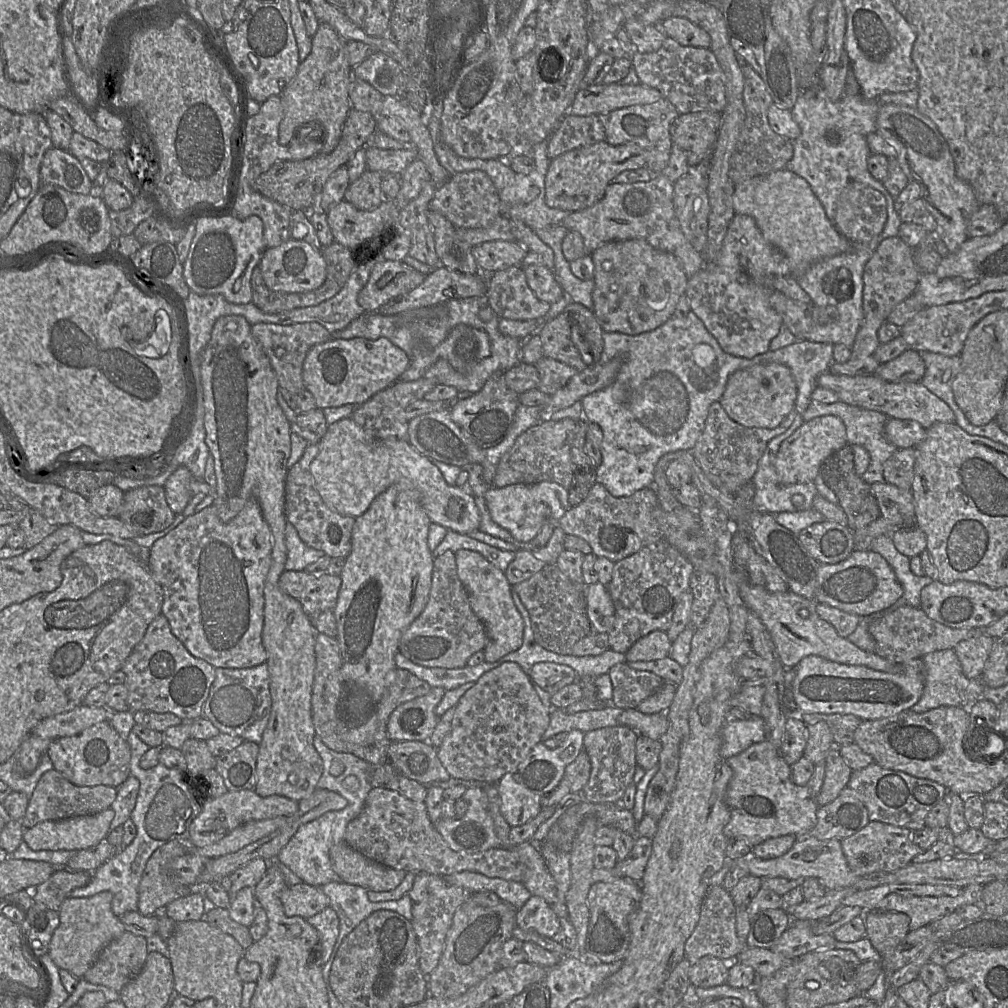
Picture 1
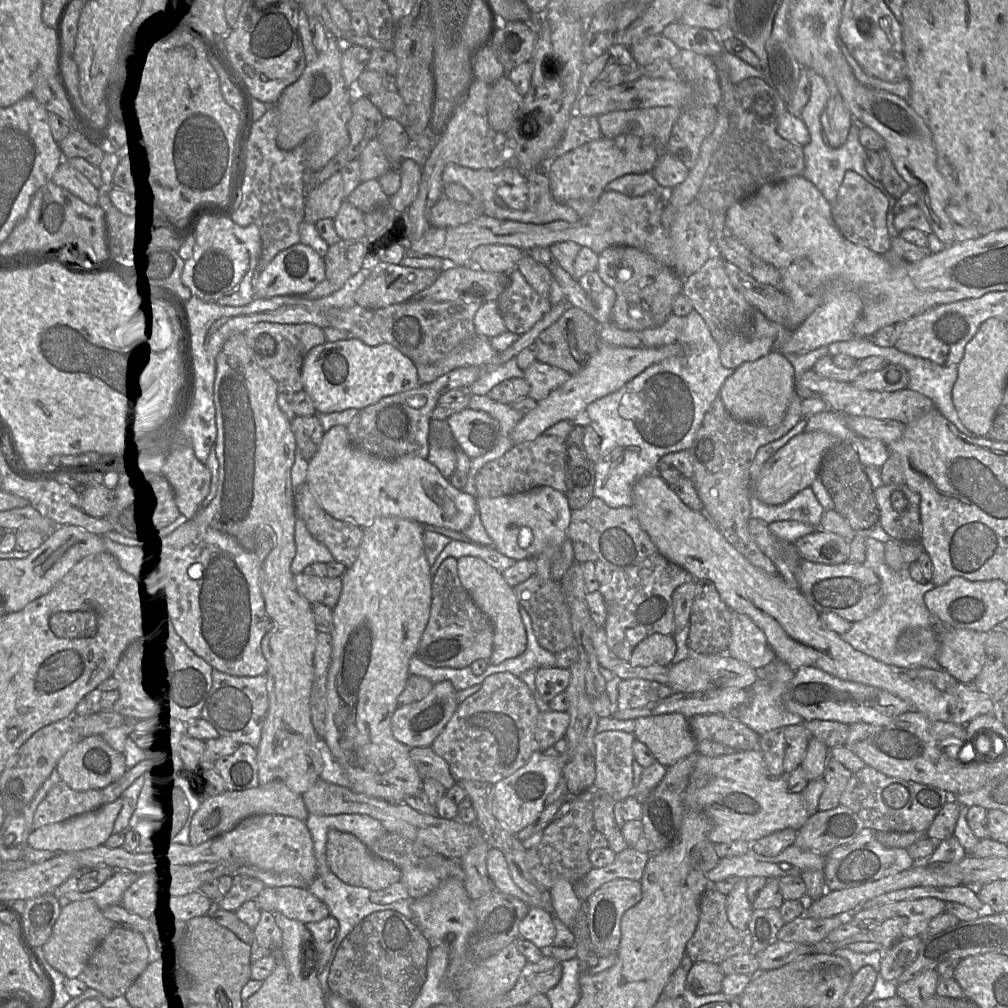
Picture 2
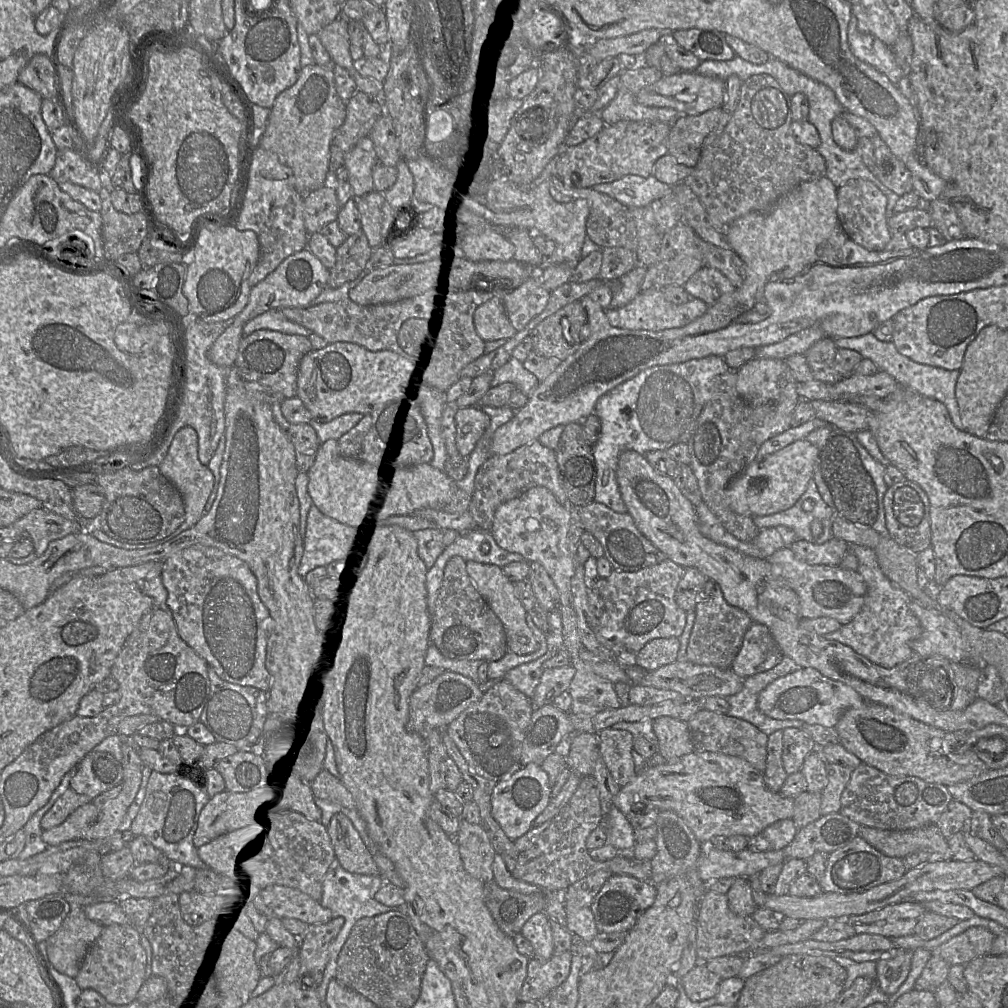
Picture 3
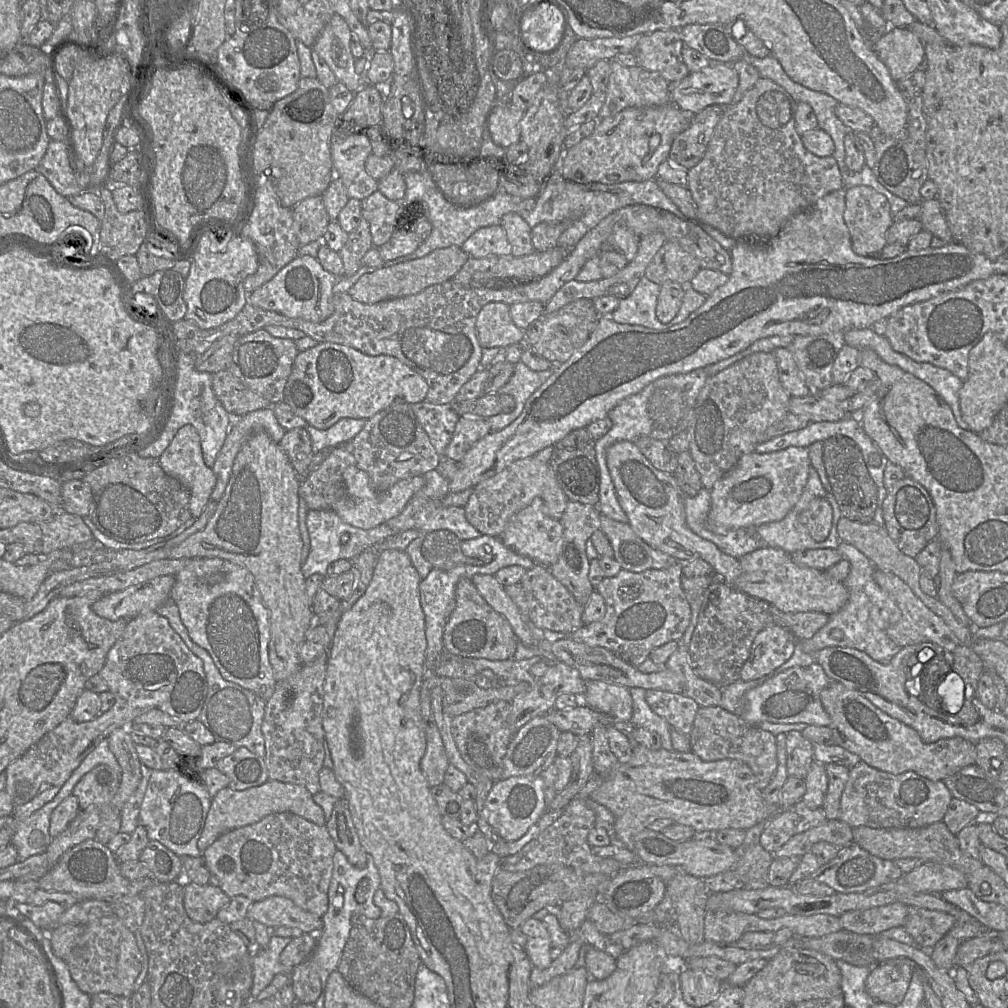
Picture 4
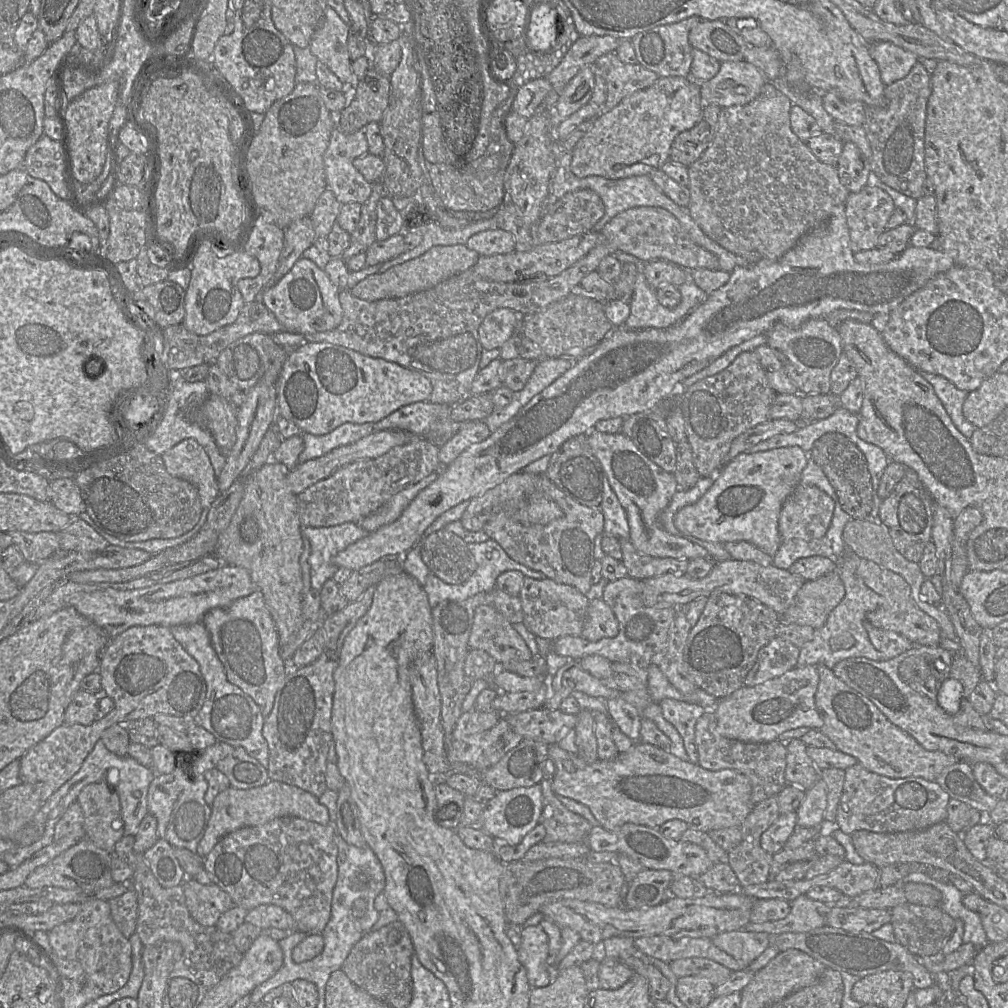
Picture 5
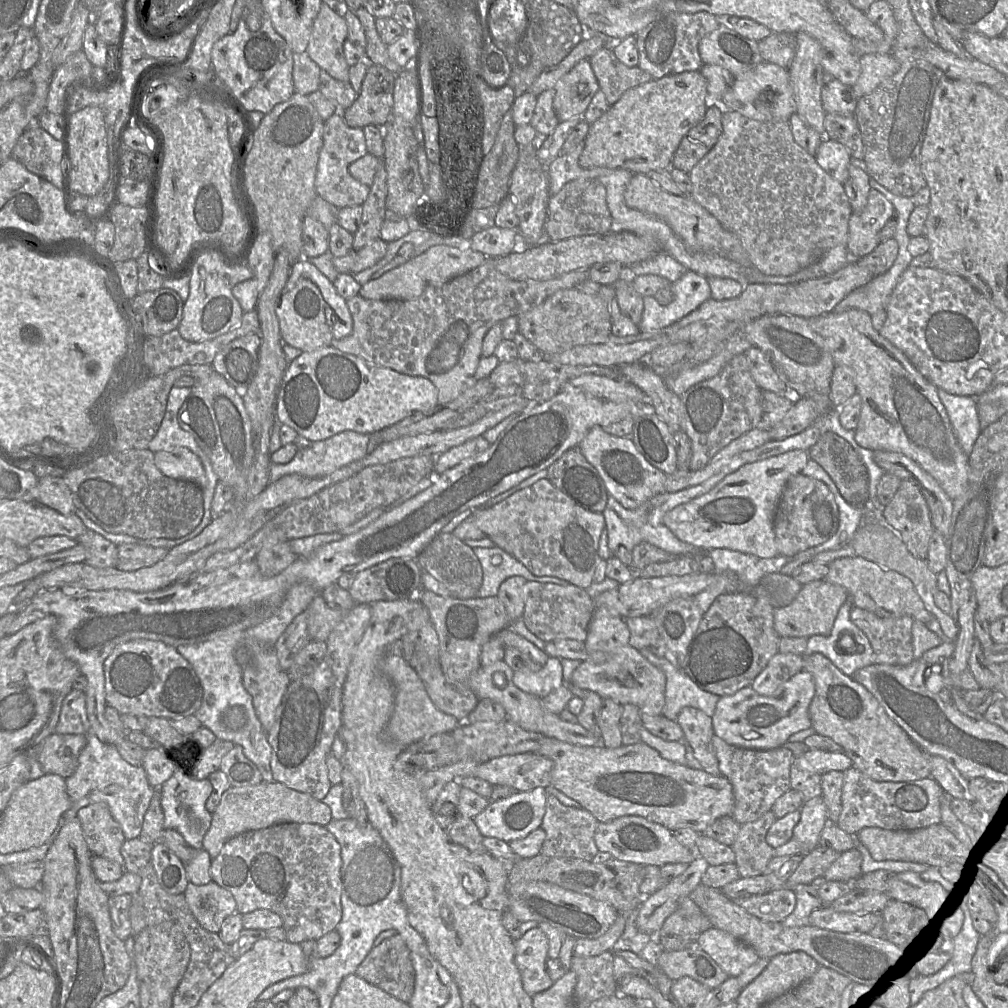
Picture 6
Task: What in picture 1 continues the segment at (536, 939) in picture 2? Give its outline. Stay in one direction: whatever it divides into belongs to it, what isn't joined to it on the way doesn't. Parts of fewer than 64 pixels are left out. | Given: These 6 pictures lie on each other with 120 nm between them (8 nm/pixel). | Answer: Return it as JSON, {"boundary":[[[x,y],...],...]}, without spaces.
{"boundary":[[[535,895],[517,910],[516,923],[523,930],[549,938],[553,938],[560,929],[559,917],[543,898]]]}

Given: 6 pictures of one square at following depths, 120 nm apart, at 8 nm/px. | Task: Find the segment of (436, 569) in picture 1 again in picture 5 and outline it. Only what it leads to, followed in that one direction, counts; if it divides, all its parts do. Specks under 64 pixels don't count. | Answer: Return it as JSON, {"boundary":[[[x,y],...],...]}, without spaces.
{"boundary":[[[487,605],[478,606],[475,610],[468,645],[470,650],[487,652],[497,663],[530,661],[534,658],[513,624]]]}

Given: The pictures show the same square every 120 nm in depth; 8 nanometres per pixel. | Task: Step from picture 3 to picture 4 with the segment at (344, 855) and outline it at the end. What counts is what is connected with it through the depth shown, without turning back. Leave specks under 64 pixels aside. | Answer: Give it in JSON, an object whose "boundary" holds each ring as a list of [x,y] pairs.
{"boundary":[[[346,798],[338,799],[325,826],[336,849],[346,856],[350,864],[364,868],[369,860],[368,853],[360,843]]]}

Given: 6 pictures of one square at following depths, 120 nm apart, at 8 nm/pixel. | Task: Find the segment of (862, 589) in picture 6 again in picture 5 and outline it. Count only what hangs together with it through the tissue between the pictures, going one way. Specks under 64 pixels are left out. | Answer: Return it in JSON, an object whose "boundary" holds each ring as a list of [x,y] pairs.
{"boundary":[[[867,559],[860,560],[856,573],[866,586],[885,599],[882,606],[866,615],[867,621],[878,629],[899,633],[910,640],[914,646],[939,645],[942,632],[938,622],[918,607],[912,597],[910,585],[901,575]]]}

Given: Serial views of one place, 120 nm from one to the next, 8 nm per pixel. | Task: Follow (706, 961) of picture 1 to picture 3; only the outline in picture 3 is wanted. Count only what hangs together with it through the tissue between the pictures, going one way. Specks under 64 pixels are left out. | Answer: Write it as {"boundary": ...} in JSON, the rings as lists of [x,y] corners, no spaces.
{"boundary":[[[703,962],[697,963],[683,978],[686,995],[693,1002],[715,997],[722,979],[710,971]]]}

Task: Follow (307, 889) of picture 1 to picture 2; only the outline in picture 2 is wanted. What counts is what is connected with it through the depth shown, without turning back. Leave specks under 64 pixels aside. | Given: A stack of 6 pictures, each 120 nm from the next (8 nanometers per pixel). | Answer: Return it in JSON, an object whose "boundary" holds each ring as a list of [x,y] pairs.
{"boundary":[[[264,887],[255,902],[262,911],[281,913],[303,924],[319,922],[330,915],[328,907],[307,888]]]}

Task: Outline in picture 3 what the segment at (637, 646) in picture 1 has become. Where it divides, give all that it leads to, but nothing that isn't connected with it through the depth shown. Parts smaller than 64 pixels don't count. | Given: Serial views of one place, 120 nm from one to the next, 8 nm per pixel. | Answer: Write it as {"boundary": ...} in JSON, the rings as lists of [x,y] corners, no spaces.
{"boundary":[[[678,637],[656,638],[647,642],[638,652],[637,665],[648,672],[678,660],[680,639]]]}

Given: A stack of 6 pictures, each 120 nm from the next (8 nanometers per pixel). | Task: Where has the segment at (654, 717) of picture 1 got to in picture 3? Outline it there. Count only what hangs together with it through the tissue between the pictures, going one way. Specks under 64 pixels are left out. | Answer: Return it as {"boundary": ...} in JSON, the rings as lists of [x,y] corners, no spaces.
{"boundary":[[[670,716],[653,719],[653,730],[657,737],[658,752],[672,760],[695,750],[688,722]]]}

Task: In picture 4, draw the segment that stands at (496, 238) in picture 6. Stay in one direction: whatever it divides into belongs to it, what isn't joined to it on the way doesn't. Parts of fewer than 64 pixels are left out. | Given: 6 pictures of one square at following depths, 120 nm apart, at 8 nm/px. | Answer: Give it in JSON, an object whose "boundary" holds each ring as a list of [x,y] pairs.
{"boundary":[[[500,225],[478,229],[463,243],[461,249],[470,258],[512,255],[511,245],[504,229]]]}

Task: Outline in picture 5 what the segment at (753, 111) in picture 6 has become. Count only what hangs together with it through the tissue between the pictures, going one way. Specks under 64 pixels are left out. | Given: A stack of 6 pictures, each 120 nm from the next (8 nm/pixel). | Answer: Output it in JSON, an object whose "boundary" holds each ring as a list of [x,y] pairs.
{"boundary":[[[746,61],[721,62],[720,69],[714,78],[700,83],[702,107],[711,104],[718,105],[721,108],[746,105],[761,94],[767,82],[768,80],[763,72]]]}

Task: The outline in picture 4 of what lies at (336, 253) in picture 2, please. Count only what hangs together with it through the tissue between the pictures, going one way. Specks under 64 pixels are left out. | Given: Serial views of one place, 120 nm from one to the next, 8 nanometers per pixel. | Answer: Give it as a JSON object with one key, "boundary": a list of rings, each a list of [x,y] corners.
{"boundary":[[[362,218],[357,229],[349,233],[346,244],[338,252],[345,277],[352,276],[359,270],[362,258],[373,247],[369,223]]]}

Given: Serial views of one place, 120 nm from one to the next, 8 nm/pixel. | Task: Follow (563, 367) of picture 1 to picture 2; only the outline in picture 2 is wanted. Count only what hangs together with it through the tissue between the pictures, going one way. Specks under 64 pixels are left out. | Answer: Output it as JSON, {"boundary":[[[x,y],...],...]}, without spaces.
{"boundary":[[[537,360],[524,370],[524,373],[526,380],[530,384],[528,396],[537,402],[546,398],[571,376],[561,368]]]}

